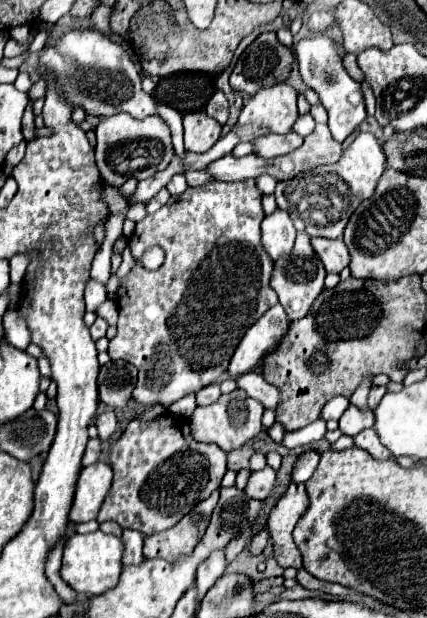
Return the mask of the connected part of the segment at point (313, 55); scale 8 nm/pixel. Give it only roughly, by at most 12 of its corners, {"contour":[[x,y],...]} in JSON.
{"contour":[[316,34],[296,44],[300,74],[344,142],[366,118],[334,42]]}

